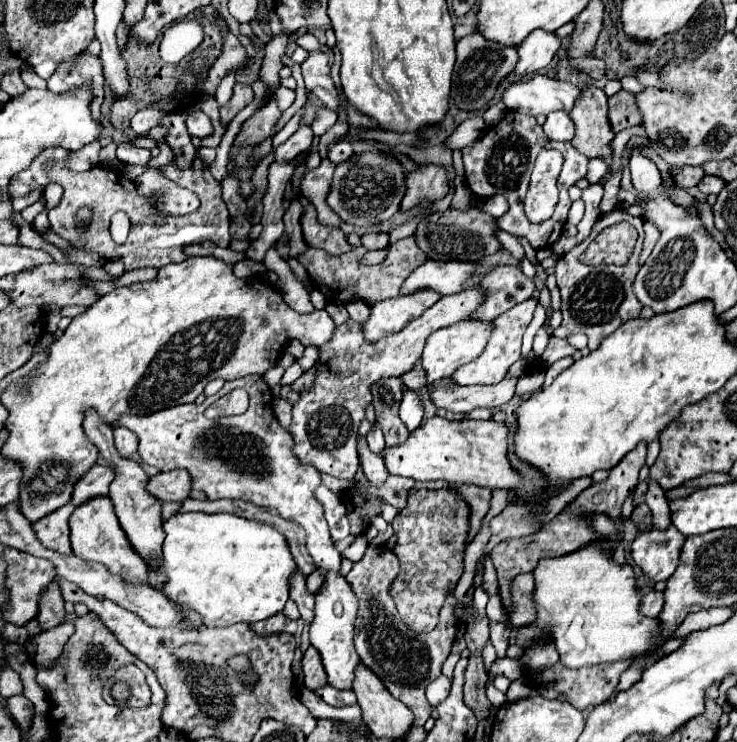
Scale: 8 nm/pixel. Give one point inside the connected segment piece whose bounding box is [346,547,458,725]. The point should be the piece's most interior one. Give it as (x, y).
(406, 662)

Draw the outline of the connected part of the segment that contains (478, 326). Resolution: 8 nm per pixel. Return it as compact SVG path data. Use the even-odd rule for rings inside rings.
M466 319L466 321L460 321L460 323L454 323L450 327L434 331L428 337L424 353L422 353L422 365L424 365L424 371L426 371L428 385L432 385L438 379L450 377L460 365L470 363L474 357L478 357L488 343L490 329L492 329L492 323L478 323L478 321Z

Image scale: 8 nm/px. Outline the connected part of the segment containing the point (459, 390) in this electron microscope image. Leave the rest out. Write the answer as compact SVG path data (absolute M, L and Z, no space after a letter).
M506 377L496 385L470 385L470 387L458 387L458 385L444 385L444 387L432 387L430 399L436 407L450 409L454 413L470 413L478 407L500 407L508 403L514 397L516 377Z

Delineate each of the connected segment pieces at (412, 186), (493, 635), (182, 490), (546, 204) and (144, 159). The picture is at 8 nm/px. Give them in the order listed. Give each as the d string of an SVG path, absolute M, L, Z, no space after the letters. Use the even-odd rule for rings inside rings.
M422 165L420 171L414 171L406 179L408 191L402 199L402 211L410 211L418 205L438 201L448 195L448 177L446 171L438 165Z
M489 621L489 629L490 641L494 645L497 657L505 657L506 651L509 647L509 637L512 630L512 625L510 623Z
M182 469L164 471L148 479L148 493L158 501L186 501L190 495L190 475Z
M546 149L538 155L532 177L530 177L530 187L526 195L526 217L532 223L540 223L552 217L554 207L558 203L558 175L562 169L562 155L554 149Z
M120 143L118 151L116 151L116 159L122 163L128 163L128 165L144 165L150 161L150 151L134 147L130 143Z

